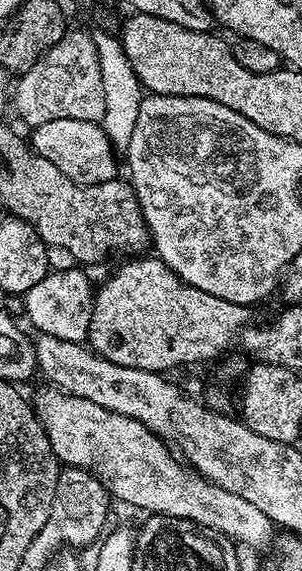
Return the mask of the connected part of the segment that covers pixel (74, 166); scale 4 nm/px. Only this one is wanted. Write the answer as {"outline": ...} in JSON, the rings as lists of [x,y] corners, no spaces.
{"outline":[[[63,118],[41,123],[32,129],[29,144],[76,184],[99,185],[118,177],[116,151],[106,132],[92,120]]]}

